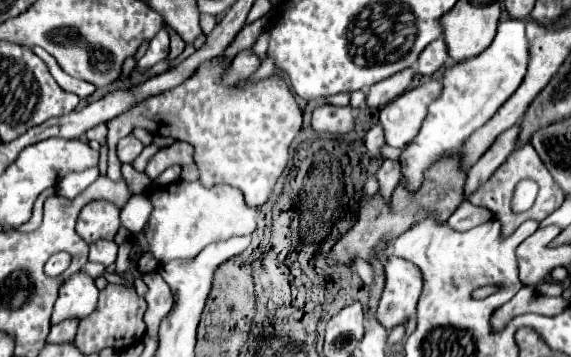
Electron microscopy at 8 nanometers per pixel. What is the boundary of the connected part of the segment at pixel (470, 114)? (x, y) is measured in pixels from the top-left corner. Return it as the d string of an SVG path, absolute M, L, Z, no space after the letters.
M508 18L498 24L494 42L476 58L454 64L444 72L442 96L432 102L428 116L416 138L406 146L400 156L400 172L404 178L404 188L414 194L420 190L424 172L438 162L446 152L460 148L466 138L484 126L494 112L516 92L520 86L530 60L530 46L524 34L524 20Z

